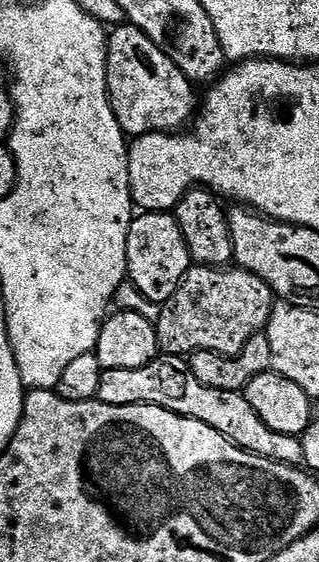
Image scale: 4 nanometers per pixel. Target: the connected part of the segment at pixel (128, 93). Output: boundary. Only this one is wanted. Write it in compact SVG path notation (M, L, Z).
M129 22L116 27L107 50L107 93L113 114L128 137L147 132L178 132L192 123L197 112L196 85L140 28Z

